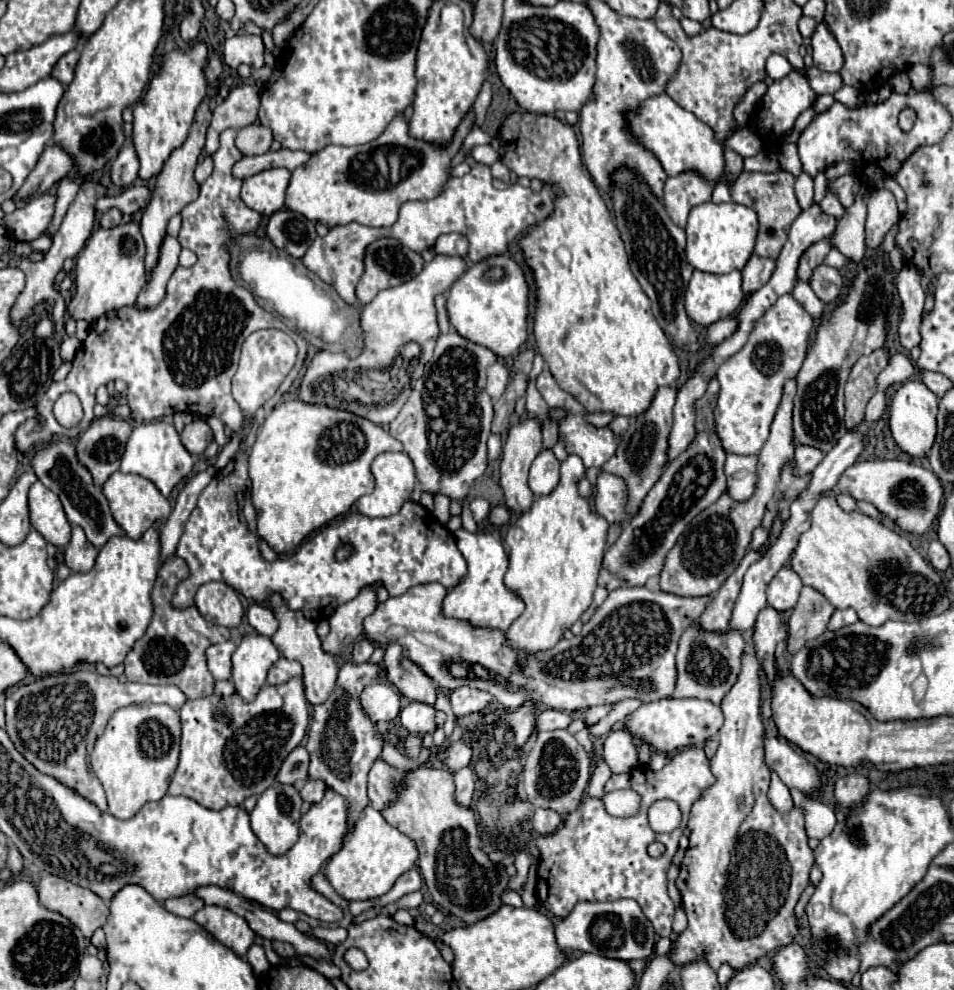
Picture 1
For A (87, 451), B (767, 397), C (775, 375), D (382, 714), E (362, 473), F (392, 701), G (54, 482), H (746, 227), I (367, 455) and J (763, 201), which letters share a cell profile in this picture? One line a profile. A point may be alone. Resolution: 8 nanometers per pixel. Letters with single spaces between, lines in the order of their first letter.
A
B C
D F
E I
G
H
J

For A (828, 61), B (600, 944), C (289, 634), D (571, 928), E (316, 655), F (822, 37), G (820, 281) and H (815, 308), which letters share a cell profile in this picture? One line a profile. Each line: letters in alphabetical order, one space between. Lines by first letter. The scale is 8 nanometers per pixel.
A F
B D
C E
G
H

